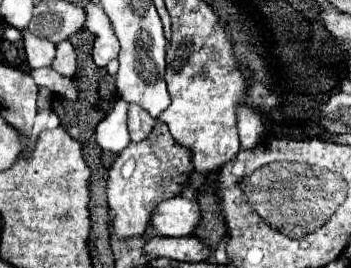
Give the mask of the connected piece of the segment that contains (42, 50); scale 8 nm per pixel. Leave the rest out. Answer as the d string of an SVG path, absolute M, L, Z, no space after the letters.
M24 30L24 48L26 48L26 60L30 68L40 68L40 66L50 66L54 58L54 44L50 40L38 38L32 32Z

